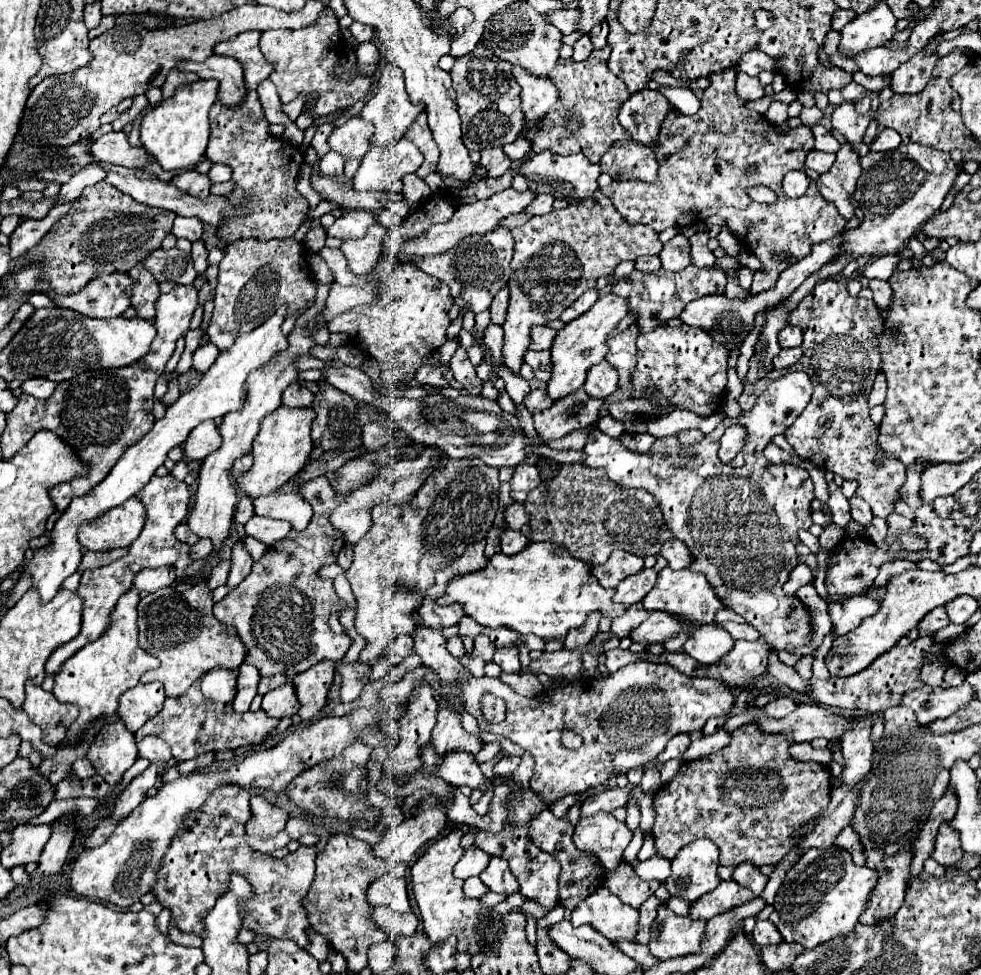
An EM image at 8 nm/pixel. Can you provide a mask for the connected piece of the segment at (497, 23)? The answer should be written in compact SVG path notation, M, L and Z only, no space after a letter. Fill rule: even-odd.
M526 2L510 4L508 8L496 12L496 16L490 16L482 40L484 40L484 48L492 50L502 60L508 60L514 66L522 66L530 74L544 76L544 78L556 66L556 60L560 58L560 48L562 48L560 30L546 24L542 16Z

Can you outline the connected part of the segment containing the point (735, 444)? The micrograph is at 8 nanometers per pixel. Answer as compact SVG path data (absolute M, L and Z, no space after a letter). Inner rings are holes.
M736 428L736 434L724 434L720 439L720 448L718 450L718 456L720 460L724 462L732 462L737 453L741 449L746 437L746 432L739 433L739 428Z

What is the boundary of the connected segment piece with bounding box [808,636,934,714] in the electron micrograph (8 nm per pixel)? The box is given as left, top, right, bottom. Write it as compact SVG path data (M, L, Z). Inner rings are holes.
M918 636L910 646L906 648L892 648L878 656L864 672L858 672L856 676L848 678L830 678L828 682L810 678L810 698L818 704L826 704L832 708L844 708L858 714L882 714L888 706L894 706L902 700L904 692L912 688L924 686L920 680L920 670L924 666L924 652L932 648L934 638L932 636Z

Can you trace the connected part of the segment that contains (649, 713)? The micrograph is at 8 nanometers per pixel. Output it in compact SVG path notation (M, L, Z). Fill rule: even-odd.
M416 628L414 632L414 652L422 658L422 664L432 666L440 680L446 682L454 682L458 678L470 678L468 684L462 684L460 696L466 704L466 712L472 714L482 732L492 732L492 734L500 734L508 740L512 740L514 744L518 744L520 748L524 748L536 762L534 766L534 774L530 778L530 788L534 792L540 792L540 796L544 796L544 802L548 806L552 806L554 802L558 802L560 798L568 796L568 794L578 794L578 792L586 792L590 788L598 788L602 786L610 774L622 774L630 768L638 768L638 766L646 766L648 762L652 762L668 744L668 740L680 732L692 732L692 730L702 730L702 726L706 724L708 718L712 716L726 716L734 710L736 704L736 694L732 688L728 688L724 682L720 680L712 680L712 678L688 678L682 672L678 672L676 668L670 668L668 664L656 664L650 660L636 660L632 664L626 664L624 668L620 668L618 672L606 676L606 678L598 678L594 680L594 686L588 680L578 680L568 684L566 688L558 688L552 690L548 694L536 696L536 698L526 698L516 694L508 684L504 684L500 678L474 678L474 676L466 676L464 666L446 650L446 636L442 632L436 630L428 630L428 628ZM490 692L494 696L500 696L506 702L506 720L500 724L492 724L484 718L482 714L482 696ZM564 730L572 730L574 734L580 734L584 738L582 746L576 750L568 750L566 746L562 746L562 732Z

